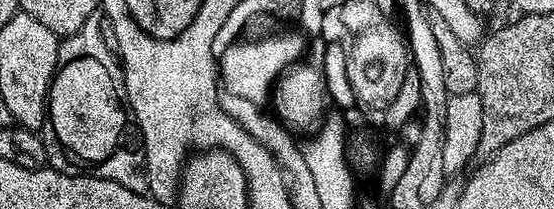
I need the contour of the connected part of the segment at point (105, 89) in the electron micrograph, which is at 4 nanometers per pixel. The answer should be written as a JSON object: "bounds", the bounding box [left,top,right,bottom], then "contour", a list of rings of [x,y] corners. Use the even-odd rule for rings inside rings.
{"bounds":[42,16,147,193],"contour":[[[98,16],[85,19],[81,31],[62,38],[59,42],[59,63],[51,79],[51,92],[47,94],[49,128],[42,134],[43,142],[47,145],[47,165],[59,173],[109,179],[113,183],[121,183],[121,187],[129,187],[129,191],[134,193],[147,193],[143,142],[127,103],[123,67],[116,50],[107,46],[108,34],[105,29],[103,34],[99,20]]]}

